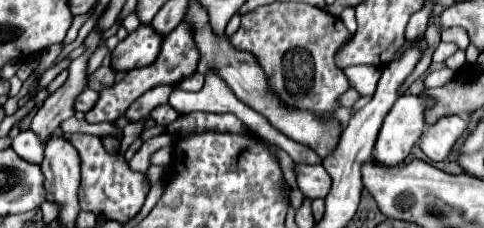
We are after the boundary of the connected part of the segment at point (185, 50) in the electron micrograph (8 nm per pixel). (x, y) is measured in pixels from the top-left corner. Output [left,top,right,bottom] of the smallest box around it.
[86,23,198,123]

